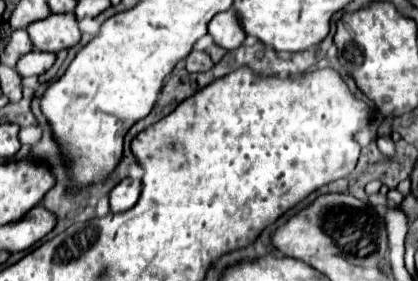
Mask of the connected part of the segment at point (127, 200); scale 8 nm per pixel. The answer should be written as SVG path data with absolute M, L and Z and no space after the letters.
M124 178L110 190L110 210L112 212L124 212L130 210L138 198L140 198L140 180Z

